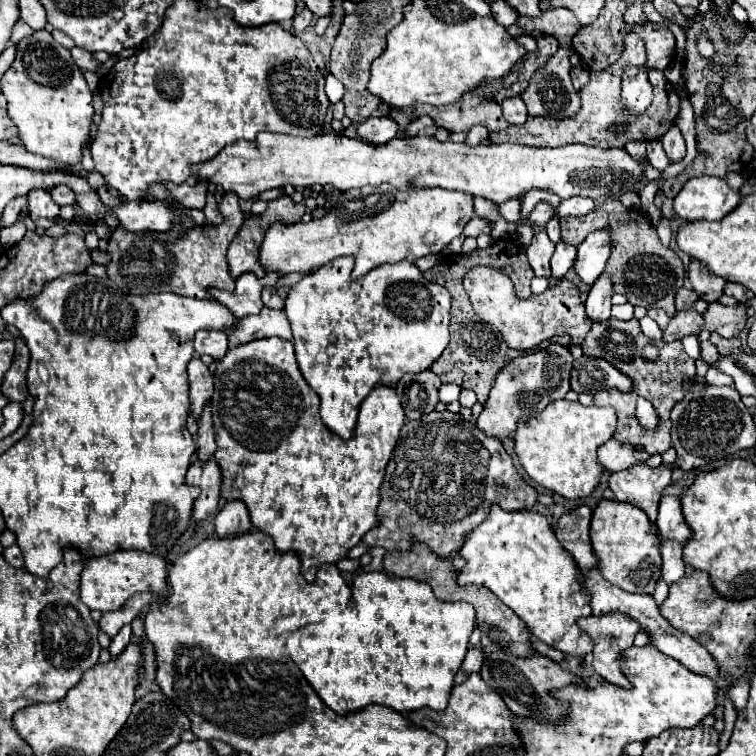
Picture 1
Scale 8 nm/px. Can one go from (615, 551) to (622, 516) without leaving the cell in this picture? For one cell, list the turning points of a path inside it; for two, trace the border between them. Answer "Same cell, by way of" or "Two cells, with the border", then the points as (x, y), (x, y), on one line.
Same cell, by way of (624, 547)

